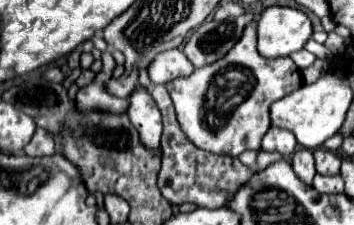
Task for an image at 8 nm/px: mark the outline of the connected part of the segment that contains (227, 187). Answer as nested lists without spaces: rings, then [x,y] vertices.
[[[156,86],[152,90],[152,98],[156,100],[156,106],[162,112],[164,122],[164,134],[162,134],[162,170],[158,174],[158,186],[162,196],[174,204],[180,206],[184,202],[192,202],[202,208],[222,208],[226,206],[234,194],[254,176],[254,168],[244,166],[238,158],[232,156],[216,156],[212,152],[200,150],[194,146],[186,134],[180,130],[180,124],[176,120],[176,112],[170,100],[170,94],[166,86]]]

